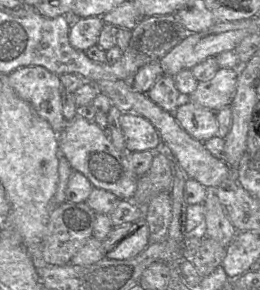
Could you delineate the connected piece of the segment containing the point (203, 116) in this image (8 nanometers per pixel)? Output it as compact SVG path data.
M183 100L173 113L179 125L194 139L205 142L216 136L218 123L215 112Z

